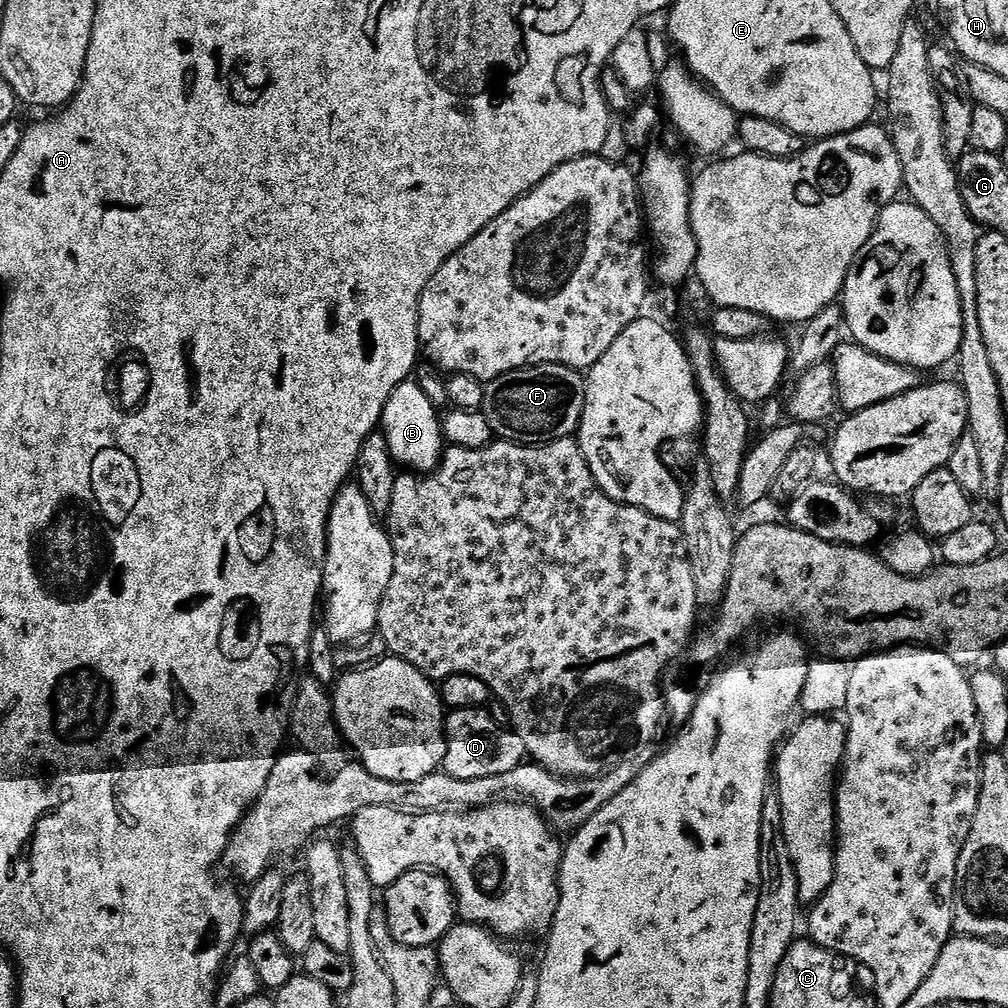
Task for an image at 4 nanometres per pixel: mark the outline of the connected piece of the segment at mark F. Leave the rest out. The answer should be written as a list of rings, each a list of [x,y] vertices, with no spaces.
[[[532,364],[527,368],[515,368],[484,385],[483,414],[490,422],[493,437],[509,440],[515,444],[549,444],[577,435],[580,419],[584,413],[585,377],[577,369],[561,364]]]

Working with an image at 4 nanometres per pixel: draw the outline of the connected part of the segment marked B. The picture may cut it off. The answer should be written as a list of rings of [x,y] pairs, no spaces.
[[[415,379],[404,380],[393,390],[380,416],[380,424],[388,443],[388,452],[401,469],[412,474],[431,474],[440,467],[446,451],[442,420]]]

